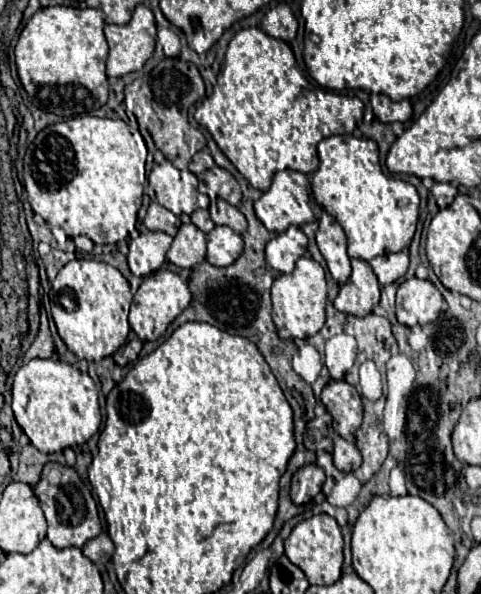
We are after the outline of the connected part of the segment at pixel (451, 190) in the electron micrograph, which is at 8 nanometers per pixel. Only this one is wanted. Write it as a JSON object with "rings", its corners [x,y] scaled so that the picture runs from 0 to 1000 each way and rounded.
{"rings":[[[902,310],[902,316],[898,316],[898,330],[906,333],[915,350],[931,347],[948,333],[948,327],[952,327],[948,310]]]}

